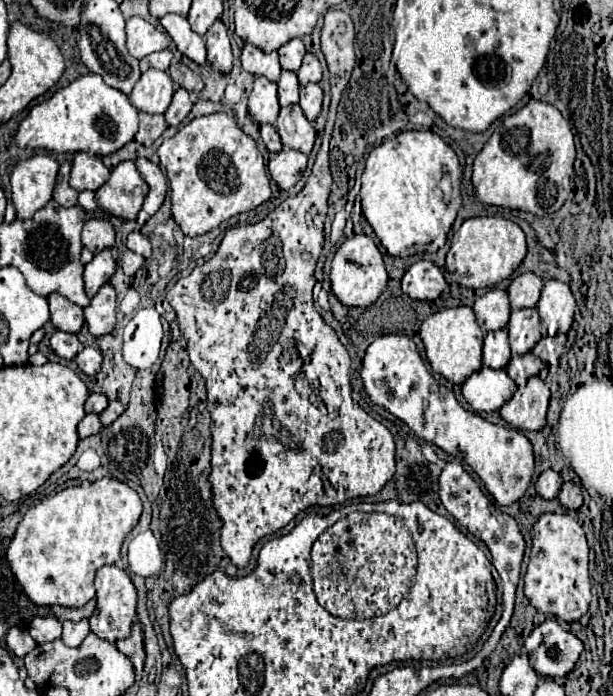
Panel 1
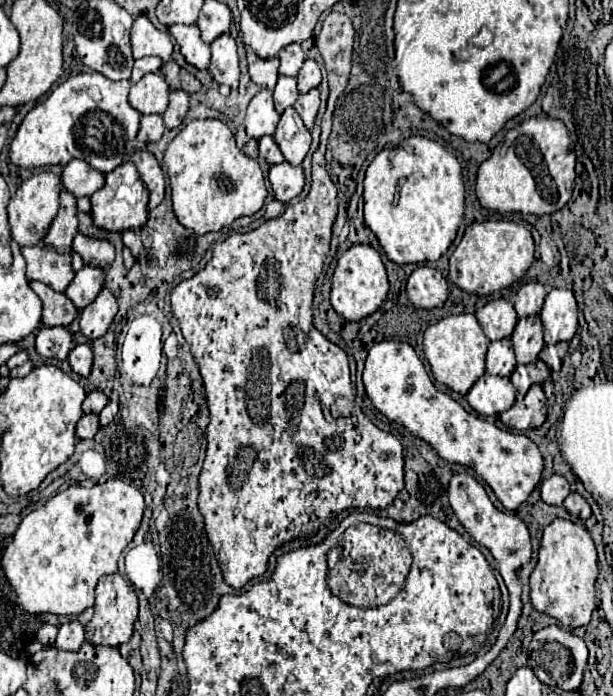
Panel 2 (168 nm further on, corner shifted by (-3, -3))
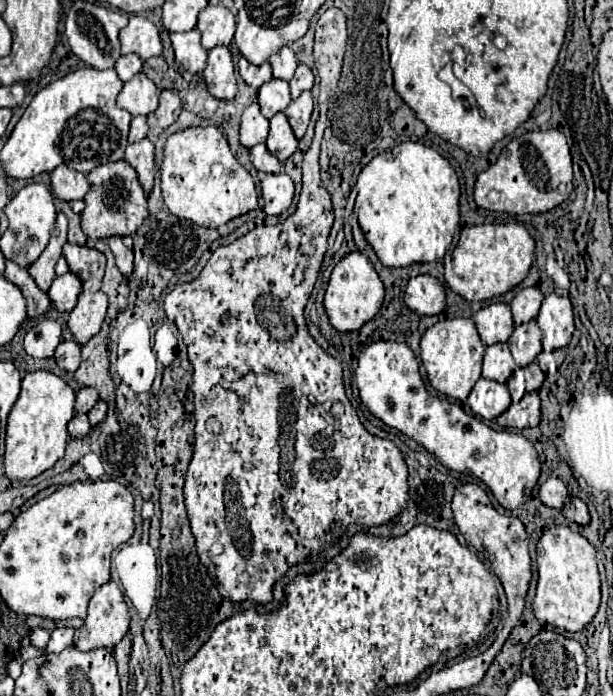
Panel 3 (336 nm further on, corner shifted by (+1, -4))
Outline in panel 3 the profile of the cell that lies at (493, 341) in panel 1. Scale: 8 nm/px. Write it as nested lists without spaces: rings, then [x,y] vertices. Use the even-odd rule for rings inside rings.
[[[507,343],[489,345],[483,359],[483,377],[493,379],[497,383],[505,383],[515,371],[515,363]]]

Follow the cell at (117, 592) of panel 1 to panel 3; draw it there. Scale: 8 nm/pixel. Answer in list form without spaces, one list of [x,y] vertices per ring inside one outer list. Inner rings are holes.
[[[115,581],[105,583],[89,601],[83,629],[75,631],[75,647],[93,651],[99,647],[113,649],[129,629],[129,609],[125,597]]]

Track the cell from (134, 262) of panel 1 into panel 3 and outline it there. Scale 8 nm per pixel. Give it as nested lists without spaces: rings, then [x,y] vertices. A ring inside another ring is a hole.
[[[109,237],[107,239],[107,245],[115,257],[115,263],[119,267],[119,271],[123,275],[131,275],[133,273],[133,251],[127,249],[121,241],[121,237]]]

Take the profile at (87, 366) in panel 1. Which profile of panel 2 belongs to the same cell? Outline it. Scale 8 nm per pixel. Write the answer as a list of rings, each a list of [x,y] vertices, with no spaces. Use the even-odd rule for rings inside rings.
[[[77,344],[71,352],[69,352],[69,364],[73,368],[73,372],[81,374],[81,376],[89,376],[91,368],[93,368],[93,350],[89,344]]]

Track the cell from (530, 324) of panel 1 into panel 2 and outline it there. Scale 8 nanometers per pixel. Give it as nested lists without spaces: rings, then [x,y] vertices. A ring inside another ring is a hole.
[[[539,316],[519,318],[511,336],[518,364],[529,364],[539,358],[543,348],[543,326]]]

